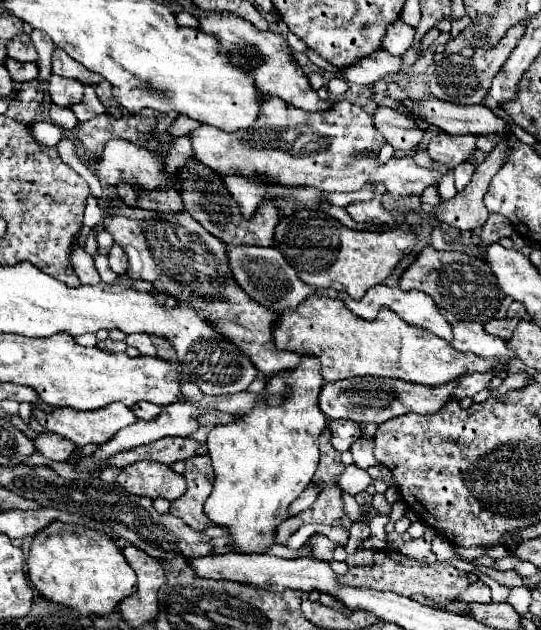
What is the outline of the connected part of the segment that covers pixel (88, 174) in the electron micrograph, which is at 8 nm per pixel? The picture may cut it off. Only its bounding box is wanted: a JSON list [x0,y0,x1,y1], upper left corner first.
[56,137,102,199]

